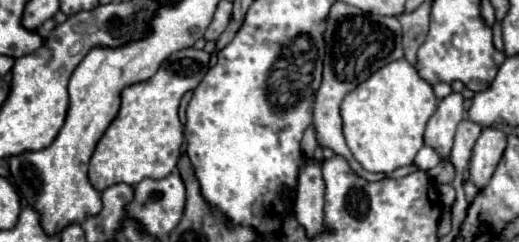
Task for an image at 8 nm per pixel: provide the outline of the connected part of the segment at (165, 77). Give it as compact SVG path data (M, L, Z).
M186 48L164 60L152 78L122 90L120 110L100 138L88 166L90 184L98 192L120 182L134 186L144 178L164 178L176 170L184 140L178 106L182 96L200 84L208 70L208 62L210 54L204 50Z

